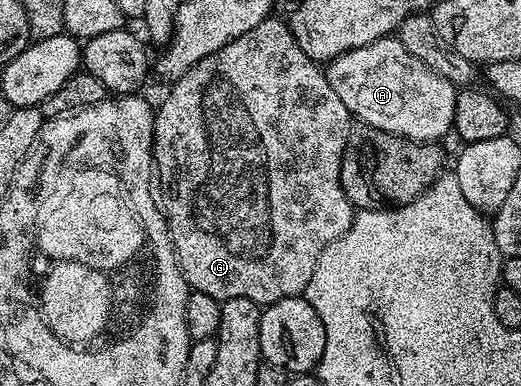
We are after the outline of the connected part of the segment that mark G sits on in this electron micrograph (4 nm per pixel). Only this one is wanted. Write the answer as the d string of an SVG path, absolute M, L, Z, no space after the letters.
M269 17L262 25L254 25L250 33L242 33L230 45L222 45L218 53L202 57L194 69L187 71L180 79L171 84L172 92L164 99L164 104L155 112L156 124L152 138L152 158L158 183L164 186L162 210L168 220L168 232L172 238L172 248L176 251L176 260L184 274L184 280L192 291L210 293L210 297L221 301L230 297L246 297L250 301L267 305L283 299L303 296L306 285L318 265L318 257L330 241L342 237L352 224L354 208L352 202L340 184L342 153L350 130L350 116L346 105L342 105L338 93L330 89L330 81L322 70L321 64L314 62L294 41L294 33L287 22L277 17Z

